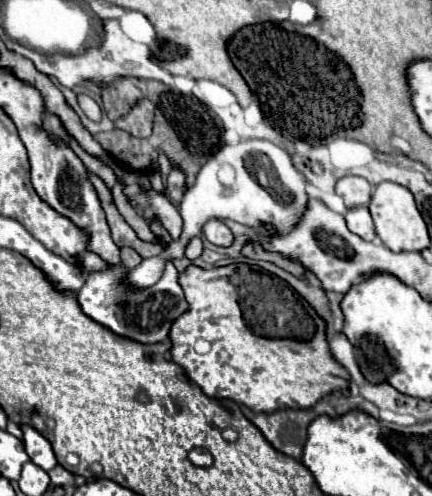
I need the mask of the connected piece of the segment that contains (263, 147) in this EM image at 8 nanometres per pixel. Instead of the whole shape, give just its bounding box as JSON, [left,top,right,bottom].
[124,140,308,290]

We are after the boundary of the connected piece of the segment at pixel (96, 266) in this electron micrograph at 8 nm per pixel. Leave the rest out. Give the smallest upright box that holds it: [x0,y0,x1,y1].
[80,252,110,272]

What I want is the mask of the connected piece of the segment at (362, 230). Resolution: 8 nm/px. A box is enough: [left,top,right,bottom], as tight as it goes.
[346,206,376,240]

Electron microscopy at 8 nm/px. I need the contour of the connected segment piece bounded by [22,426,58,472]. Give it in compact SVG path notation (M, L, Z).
M22 426L22 432L24 432L24 446L26 446L30 460L38 464L40 468L44 468L46 472L52 470L58 464L58 460L54 456L50 442L32 426Z

